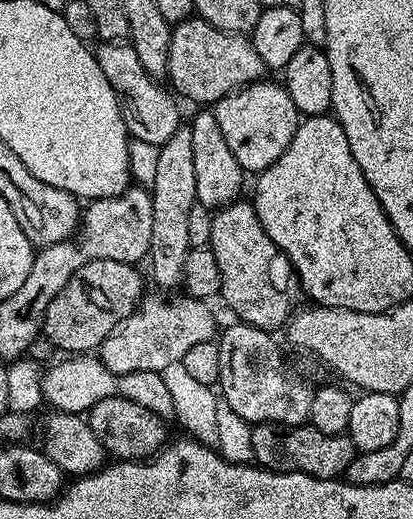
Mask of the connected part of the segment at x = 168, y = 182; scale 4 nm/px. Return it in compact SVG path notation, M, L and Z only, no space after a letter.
M182 125L165 143L159 146L159 162L155 172L155 181L151 188L153 197L153 216L151 217L151 245L147 263L153 266L153 279L161 287L182 286L181 274L190 253L189 238L187 237L187 217L191 217L191 209L198 206L195 193L195 156L191 145L191 133L188 126Z

